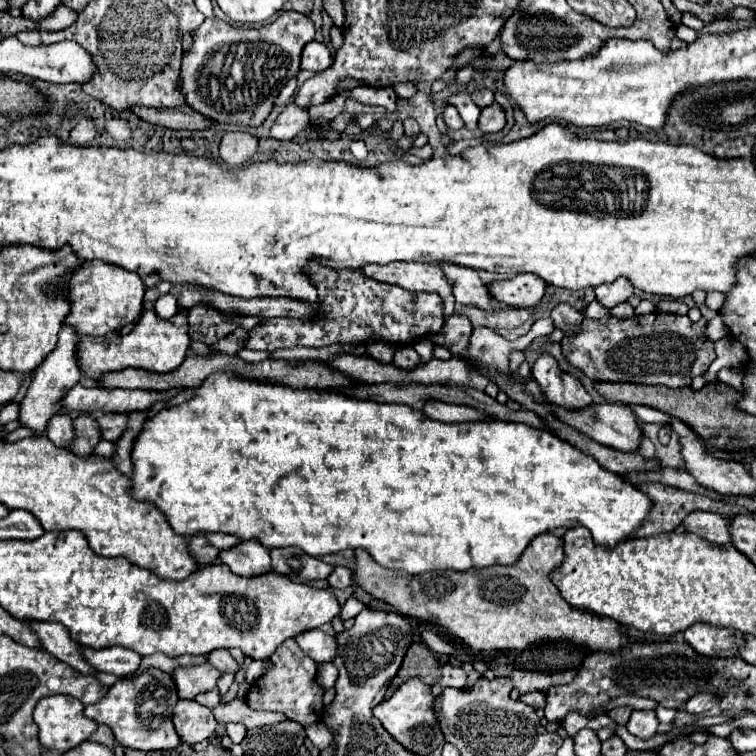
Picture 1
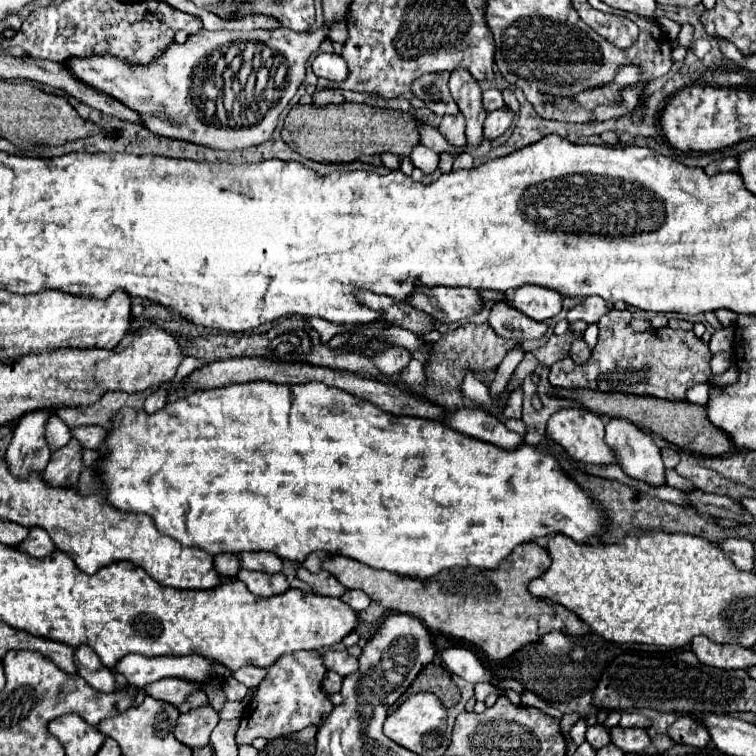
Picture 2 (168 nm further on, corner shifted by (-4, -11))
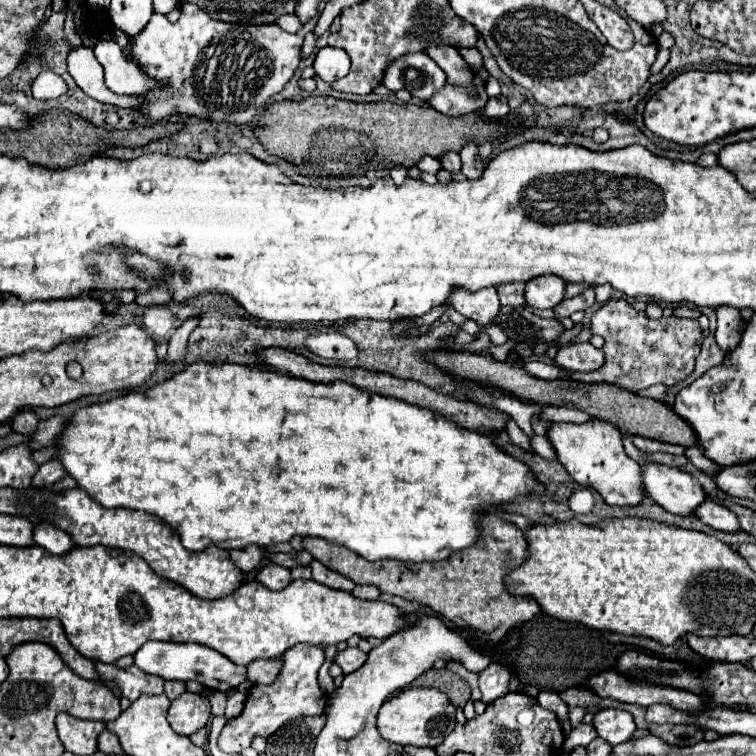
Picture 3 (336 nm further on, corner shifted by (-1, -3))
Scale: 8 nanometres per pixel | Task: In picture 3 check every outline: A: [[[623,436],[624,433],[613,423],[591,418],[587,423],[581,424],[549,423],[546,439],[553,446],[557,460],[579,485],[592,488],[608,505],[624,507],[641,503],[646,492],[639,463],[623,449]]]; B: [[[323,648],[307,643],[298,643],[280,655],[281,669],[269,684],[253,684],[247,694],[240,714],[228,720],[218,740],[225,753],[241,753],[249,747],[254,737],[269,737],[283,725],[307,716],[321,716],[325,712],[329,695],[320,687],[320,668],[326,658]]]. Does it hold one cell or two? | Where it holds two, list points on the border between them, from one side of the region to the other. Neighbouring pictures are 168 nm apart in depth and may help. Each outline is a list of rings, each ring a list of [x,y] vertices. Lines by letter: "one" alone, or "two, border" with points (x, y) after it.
A: one
B: one

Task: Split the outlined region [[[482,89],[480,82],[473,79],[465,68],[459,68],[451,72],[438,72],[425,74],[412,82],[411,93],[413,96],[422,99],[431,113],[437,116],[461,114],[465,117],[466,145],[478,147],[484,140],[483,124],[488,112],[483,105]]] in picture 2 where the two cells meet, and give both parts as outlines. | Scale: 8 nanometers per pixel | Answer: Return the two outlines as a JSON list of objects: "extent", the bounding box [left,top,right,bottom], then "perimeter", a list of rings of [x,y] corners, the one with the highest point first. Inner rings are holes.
[{"extent":[448,68,488,147],"perimeter":[[[465,68],[449,72],[448,85],[452,99],[465,117],[466,145],[478,147],[484,140],[483,124],[488,112],[483,105],[480,82]]]},{"extent":[411,72,459,116],"perimeter":[[[449,72],[425,74],[412,82],[411,93],[422,99],[431,113],[437,116],[459,114],[459,107],[452,99],[448,85]]]}]

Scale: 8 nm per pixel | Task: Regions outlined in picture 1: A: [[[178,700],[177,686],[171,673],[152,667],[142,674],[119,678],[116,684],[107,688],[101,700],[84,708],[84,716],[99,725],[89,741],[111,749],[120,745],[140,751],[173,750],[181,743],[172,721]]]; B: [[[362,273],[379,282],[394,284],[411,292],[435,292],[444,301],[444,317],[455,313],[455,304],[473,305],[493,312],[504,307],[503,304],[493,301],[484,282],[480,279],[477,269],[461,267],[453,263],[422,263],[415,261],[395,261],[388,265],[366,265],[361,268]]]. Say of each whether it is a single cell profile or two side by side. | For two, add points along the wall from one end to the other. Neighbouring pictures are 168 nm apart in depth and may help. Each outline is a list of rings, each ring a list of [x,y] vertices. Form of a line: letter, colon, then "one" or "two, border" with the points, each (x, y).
A: two, border (99, 725), (104, 723), (110, 728), (117, 744)
B: two, border (439, 263), (438, 265), (450, 284), (454, 299), (457, 302)

